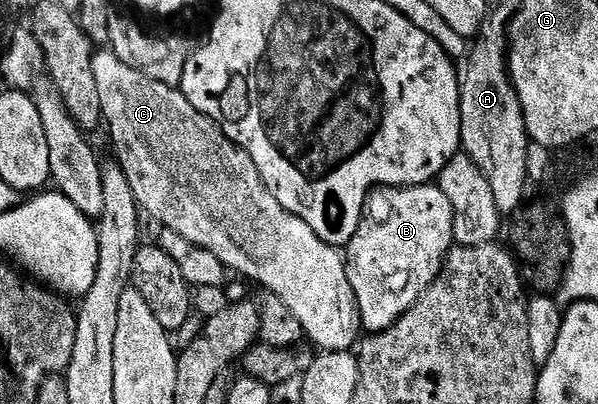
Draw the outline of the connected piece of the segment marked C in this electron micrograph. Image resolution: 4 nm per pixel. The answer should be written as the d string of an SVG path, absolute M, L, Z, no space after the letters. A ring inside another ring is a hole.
M111 49L97 50L92 60L104 123L116 146L115 158L134 189L141 212L153 215L161 228L169 227L194 245L212 251L229 272L237 271L237 276L253 284L261 283L268 295L279 297L286 309L298 317L307 342L317 343L321 352L352 351L361 342L362 328L345 256L322 241L306 221L282 206L278 197L270 193L266 181L262 181L262 173L258 173L251 157L230 141L214 120L198 113L180 90L138 73Z

